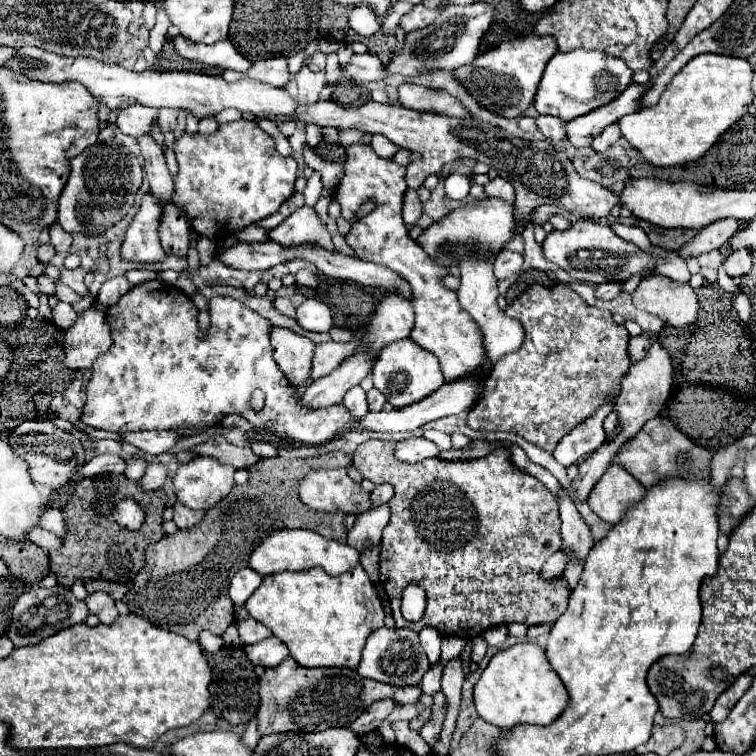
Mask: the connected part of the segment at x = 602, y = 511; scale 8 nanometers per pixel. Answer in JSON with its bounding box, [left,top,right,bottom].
[589,465,645,525]

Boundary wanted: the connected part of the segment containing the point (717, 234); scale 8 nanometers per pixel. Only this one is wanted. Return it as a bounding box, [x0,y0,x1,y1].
[679,219,741,257]

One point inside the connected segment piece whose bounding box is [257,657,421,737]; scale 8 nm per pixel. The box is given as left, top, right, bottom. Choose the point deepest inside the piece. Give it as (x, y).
(293, 698)

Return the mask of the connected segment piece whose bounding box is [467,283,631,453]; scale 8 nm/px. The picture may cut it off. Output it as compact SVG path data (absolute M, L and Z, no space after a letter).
M555 283L553 287L531 285L521 297L517 297L505 313L515 317L525 327L525 343L513 355L503 357L483 385L483 395L477 399L475 407L467 415L467 425L471 429L483 431L513 431L527 439L529 443L541 447L543 451L553 451L561 437L565 437L577 423L587 419L609 395L617 395L621 379L629 371L627 343L629 333L625 325L617 325L613 315L605 309L587 305L571 287L565 283Z

